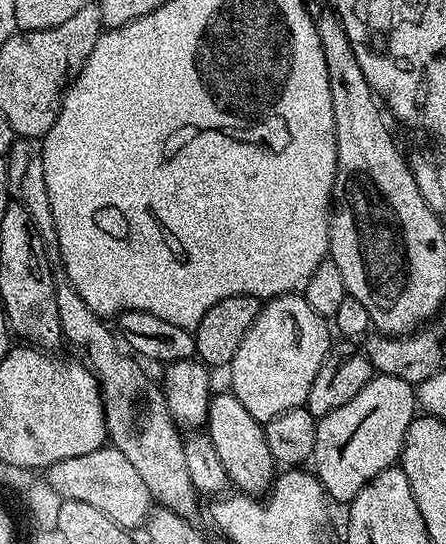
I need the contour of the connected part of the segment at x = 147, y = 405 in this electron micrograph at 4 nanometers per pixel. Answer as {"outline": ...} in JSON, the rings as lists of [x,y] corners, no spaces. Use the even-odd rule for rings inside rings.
{"outline":[[[55,268],[53,275],[56,281],[61,336],[67,342],[69,339],[78,350],[84,351],[83,358],[100,383],[111,446],[117,447],[122,457],[126,457],[126,461],[134,465],[138,477],[142,477],[146,489],[159,506],[191,520],[196,511],[198,493],[186,469],[184,435],[172,420],[163,390],[148,380],[147,373],[139,367],[141,364],[122,346],[117,332],[113,328],[112,332],[104,324],[107,322],[101,316],[95,315],[90,305],[82,301],[82,297],[78,297],[63,268]]]}

